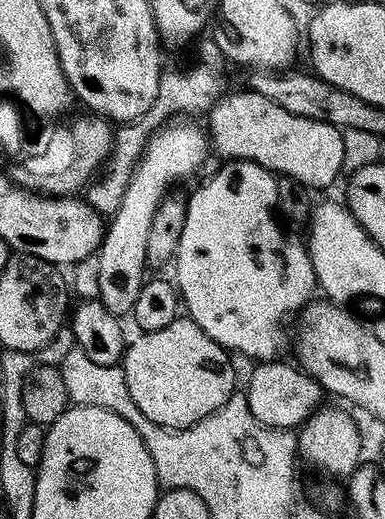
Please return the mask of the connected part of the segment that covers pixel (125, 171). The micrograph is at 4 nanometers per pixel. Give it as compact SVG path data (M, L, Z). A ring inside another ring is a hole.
M202 35L196 39L195 60L190 68L185 70L164 69L158 80L157 96L149 110L140 120L133 120L128 124L118 125L112 135L111 155L107 169L98 177L99 182L90 183L85 192L85 199L91 208L97 210L104 217L111 217L121 206L121 198L128 190L132 174L142 160L143 151L152 136L167 123L176 119L179 114L193 114L195 112L208 113L216 100L222 97L225 86L223 72L227 67L227 59L220 48L218 39L213 35Z

